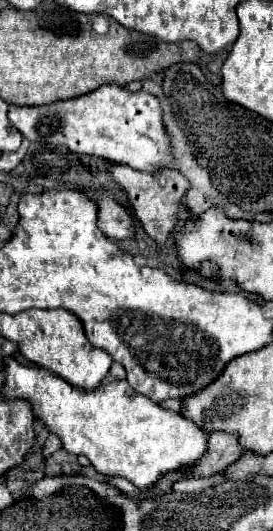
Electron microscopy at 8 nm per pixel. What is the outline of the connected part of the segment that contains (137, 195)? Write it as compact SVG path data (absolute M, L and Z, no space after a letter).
M126 165L118 167L108 167L112 179L128 193L130 205L136 213L136 219L140 219L144 231L156 241L156 243L166 243L174 227L178 225L178 209L180 209L180 199L186 195L190 189L190 183L184 179L180 171L162 171L162 173L140 173L136 169L130 169Z

